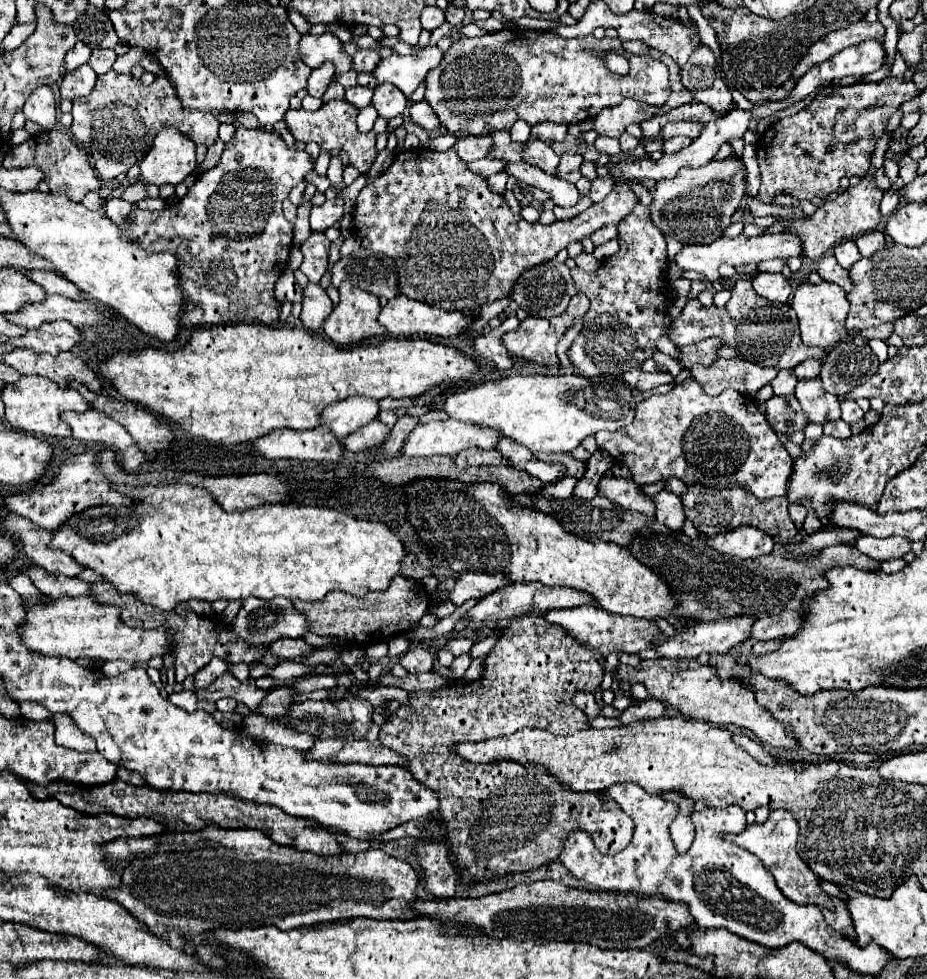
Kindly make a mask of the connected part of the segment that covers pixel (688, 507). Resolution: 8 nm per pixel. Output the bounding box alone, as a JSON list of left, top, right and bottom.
[681,486,797,542]

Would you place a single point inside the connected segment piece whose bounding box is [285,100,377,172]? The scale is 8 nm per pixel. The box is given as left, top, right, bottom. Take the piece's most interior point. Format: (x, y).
(333, 126)

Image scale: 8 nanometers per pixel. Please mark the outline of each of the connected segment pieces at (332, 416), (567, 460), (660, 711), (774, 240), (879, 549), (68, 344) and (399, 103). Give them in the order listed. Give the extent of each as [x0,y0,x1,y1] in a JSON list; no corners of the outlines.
[[323,396,379,440],[537,452,585,478],[619,698,665,724],[675,232,803,280],[857,536,911,562],[25,322,83,356],[373,82,407,120]]

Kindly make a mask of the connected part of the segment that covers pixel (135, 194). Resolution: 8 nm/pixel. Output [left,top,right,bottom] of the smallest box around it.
[123,182,147,202]

